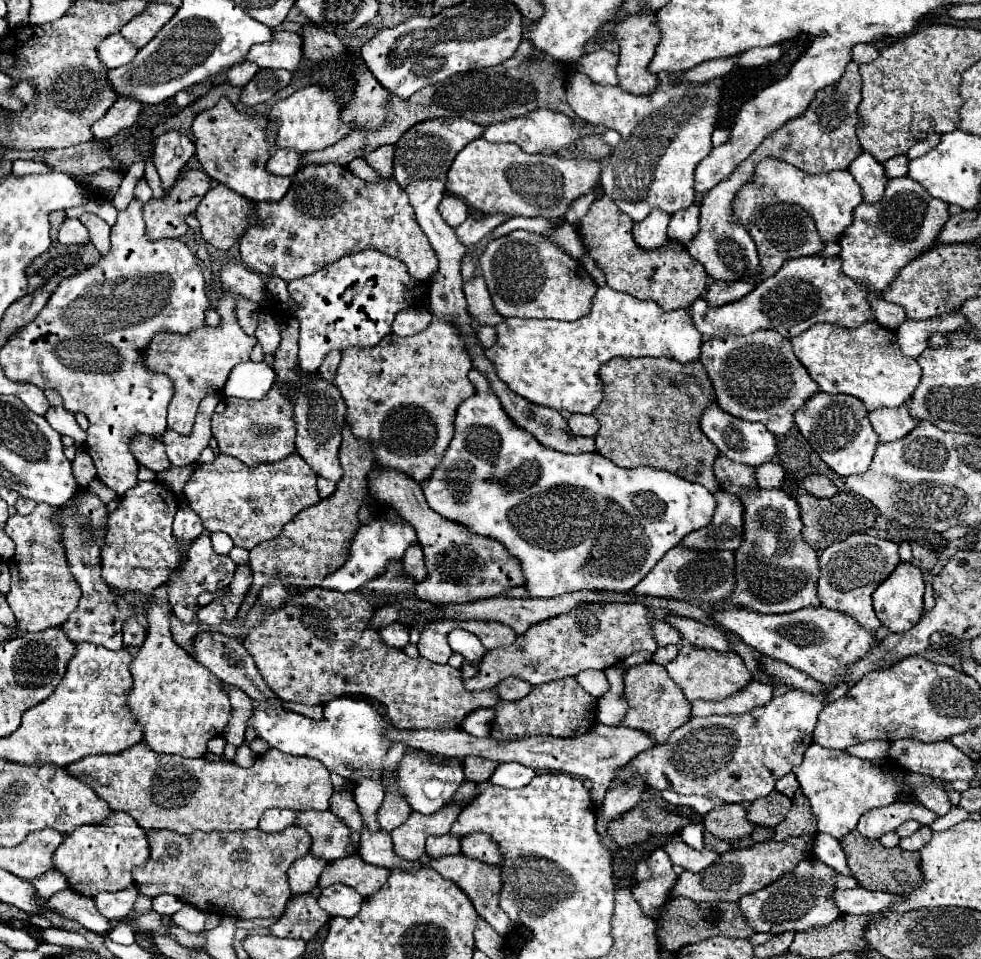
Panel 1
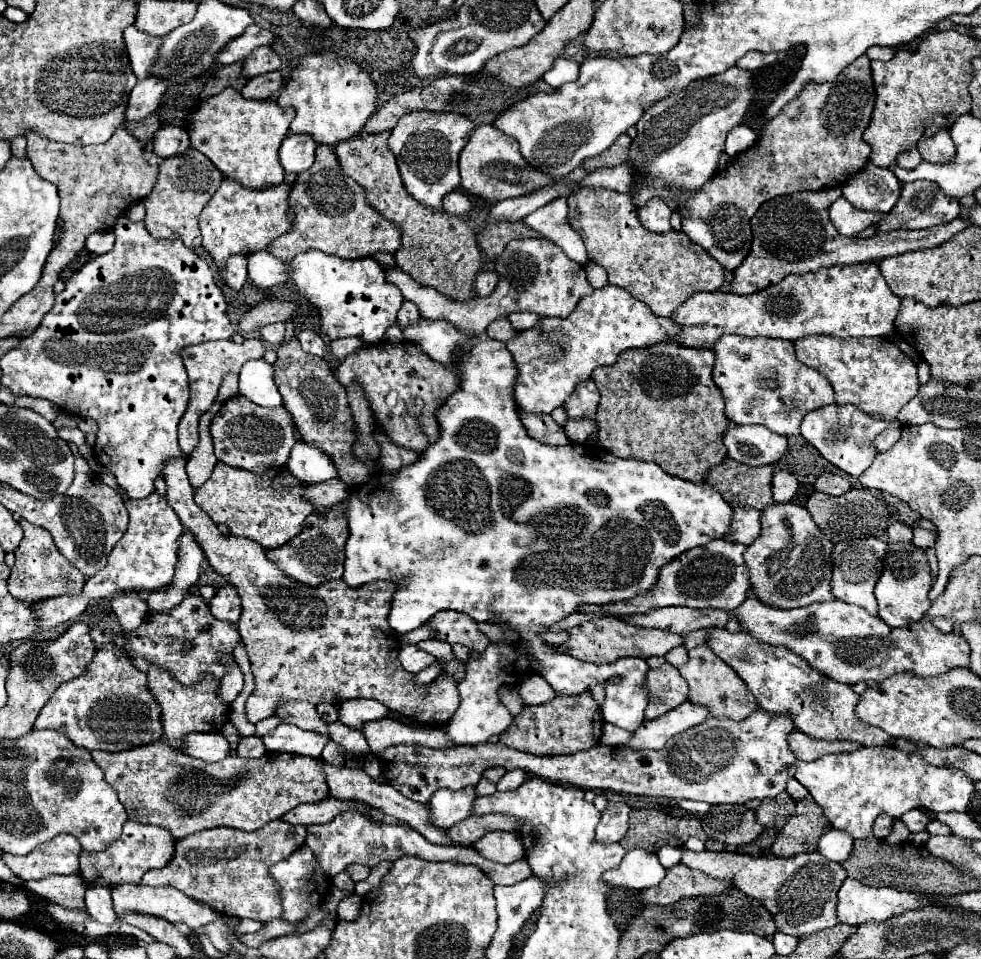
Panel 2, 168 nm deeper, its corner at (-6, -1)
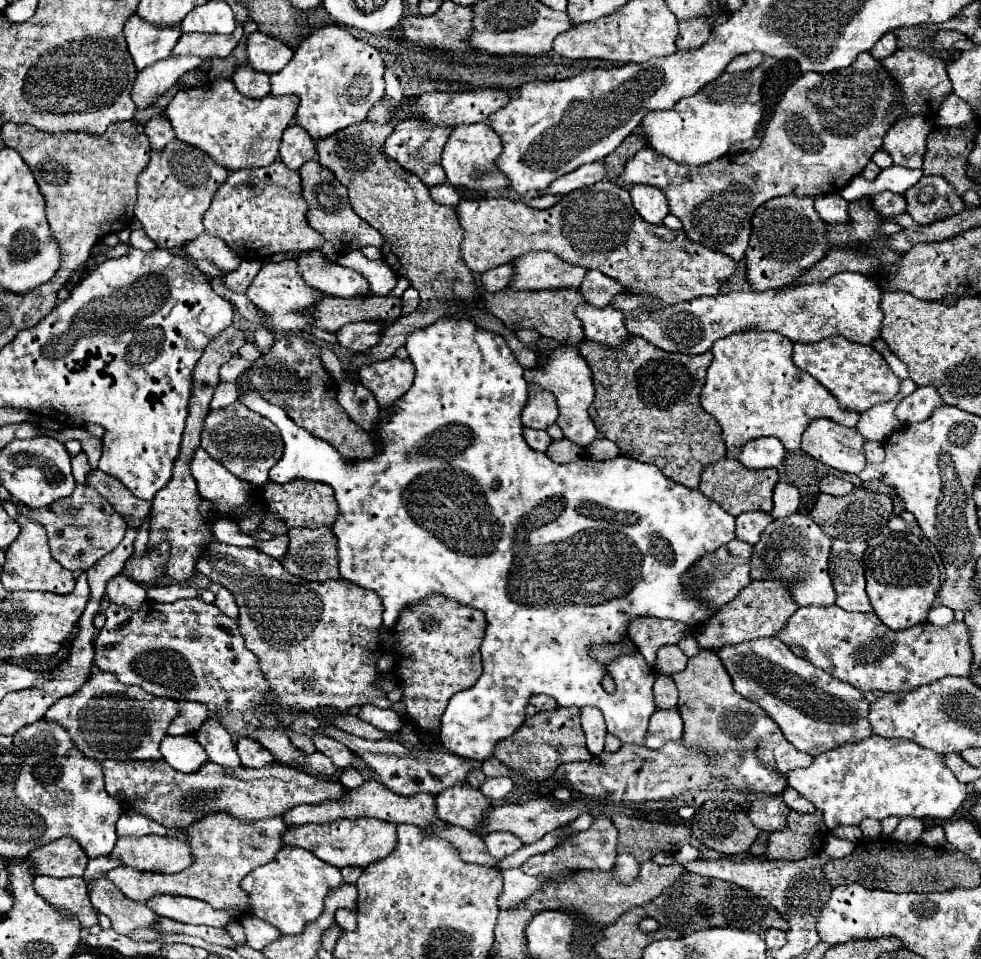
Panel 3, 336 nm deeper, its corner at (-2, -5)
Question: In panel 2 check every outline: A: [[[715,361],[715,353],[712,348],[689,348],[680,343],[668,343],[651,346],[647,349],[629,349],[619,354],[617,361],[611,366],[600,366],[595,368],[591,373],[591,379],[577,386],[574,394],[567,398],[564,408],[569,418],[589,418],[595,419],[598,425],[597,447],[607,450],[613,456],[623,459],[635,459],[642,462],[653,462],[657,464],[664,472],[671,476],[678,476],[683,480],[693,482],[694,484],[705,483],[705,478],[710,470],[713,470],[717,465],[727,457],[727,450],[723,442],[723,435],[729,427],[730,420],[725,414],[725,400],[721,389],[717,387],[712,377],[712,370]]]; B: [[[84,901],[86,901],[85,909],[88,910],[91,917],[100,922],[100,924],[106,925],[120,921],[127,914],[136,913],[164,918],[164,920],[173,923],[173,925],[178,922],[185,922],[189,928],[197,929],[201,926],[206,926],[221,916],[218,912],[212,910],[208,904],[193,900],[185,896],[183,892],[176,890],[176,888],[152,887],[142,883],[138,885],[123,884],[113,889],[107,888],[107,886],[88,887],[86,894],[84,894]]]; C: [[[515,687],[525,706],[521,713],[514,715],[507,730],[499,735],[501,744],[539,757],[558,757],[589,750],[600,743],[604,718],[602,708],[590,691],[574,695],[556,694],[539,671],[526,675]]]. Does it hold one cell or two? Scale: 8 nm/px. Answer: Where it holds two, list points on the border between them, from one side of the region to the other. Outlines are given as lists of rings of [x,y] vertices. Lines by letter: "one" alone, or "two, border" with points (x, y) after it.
A: two, border (590, 380), (599, 392), (599, 399), (594, 412), (595, 418)
B: two, border (112, 889), (113, 908), (120, 918)
C: two, border (555, 693), (551, 699), (525, 705)

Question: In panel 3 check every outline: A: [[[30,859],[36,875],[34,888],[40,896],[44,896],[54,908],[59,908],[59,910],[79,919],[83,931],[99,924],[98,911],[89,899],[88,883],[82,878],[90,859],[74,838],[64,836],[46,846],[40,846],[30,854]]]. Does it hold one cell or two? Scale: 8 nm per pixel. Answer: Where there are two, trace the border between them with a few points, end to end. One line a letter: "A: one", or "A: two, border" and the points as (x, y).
A: two, border (36, 875), (43, 874), (54, 877), (75, 875), (81, 877)

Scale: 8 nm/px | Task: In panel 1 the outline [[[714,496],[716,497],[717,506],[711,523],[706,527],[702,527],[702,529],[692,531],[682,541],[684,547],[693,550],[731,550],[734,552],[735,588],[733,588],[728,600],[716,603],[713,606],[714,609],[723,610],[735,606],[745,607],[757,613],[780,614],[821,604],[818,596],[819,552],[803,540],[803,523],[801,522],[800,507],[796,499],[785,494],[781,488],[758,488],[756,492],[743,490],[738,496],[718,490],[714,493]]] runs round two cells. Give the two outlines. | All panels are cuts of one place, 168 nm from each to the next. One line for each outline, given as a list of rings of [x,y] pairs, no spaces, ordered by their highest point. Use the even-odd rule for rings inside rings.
[[[760,489],[756,492],[743,490],[738,495],[743,503],[744,531],[740,547],[734,551],[736,566],[735,588],[728,600],[716,603],[714,609],[723,610],[735,607],[764,614],[780,614],[797,611],[807,606],[818,606],[821,600],[818,596],[818,580],[820,564],[818,550],[803,540],[803,523],[800,507],[795,498],[785,494],[782,489]]]
[[[726,491],[714,493],[717,506],[713,520],[706,527],[692,531],[683,538],[684,547],[693,550],[735,551],[740,547],[744,531],[744,508],[741,499]]]

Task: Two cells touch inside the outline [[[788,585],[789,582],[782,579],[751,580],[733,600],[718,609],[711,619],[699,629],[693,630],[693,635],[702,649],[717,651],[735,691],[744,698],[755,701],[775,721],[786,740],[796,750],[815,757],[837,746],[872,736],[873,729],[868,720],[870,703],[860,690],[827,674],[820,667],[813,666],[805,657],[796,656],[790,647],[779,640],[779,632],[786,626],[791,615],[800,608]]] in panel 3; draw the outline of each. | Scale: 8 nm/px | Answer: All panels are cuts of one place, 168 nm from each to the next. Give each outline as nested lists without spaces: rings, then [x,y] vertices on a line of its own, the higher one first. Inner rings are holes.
[[[751,580],[739,594],[716,611],[693,635],[702,649],[722,650],[724,646],[740,644],[757,638],[778,637],[791,615],[800,606],[795,602],[787,580]]]
[[[762,637],[724,646],[722,650],[717,651],[717,655],[725,665],[735,691],[744,698],[755,701],[755,704],[758,704],[767,716],[775,721],[786,740],[795,746],[796,750],[815,757],[837,746],[872,736],[873,729],[868,720],[870,703],[865,699],[864,694],[851,684],[827,674],[818,666],[813,666],[805,657],[793,654],[790,647],[779,640],[779,637]]]

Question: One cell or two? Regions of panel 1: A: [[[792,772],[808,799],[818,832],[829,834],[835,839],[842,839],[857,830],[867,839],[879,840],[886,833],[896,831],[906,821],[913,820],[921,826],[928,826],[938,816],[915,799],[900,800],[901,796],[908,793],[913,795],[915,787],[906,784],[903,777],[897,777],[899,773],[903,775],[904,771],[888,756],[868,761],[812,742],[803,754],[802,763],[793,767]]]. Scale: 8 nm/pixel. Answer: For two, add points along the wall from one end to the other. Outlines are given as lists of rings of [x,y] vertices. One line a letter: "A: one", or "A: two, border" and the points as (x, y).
A: two, border (899, 800), (897, 799), (894, 802), (867, 811), (859, 819), (855, 827), (856, 829)

